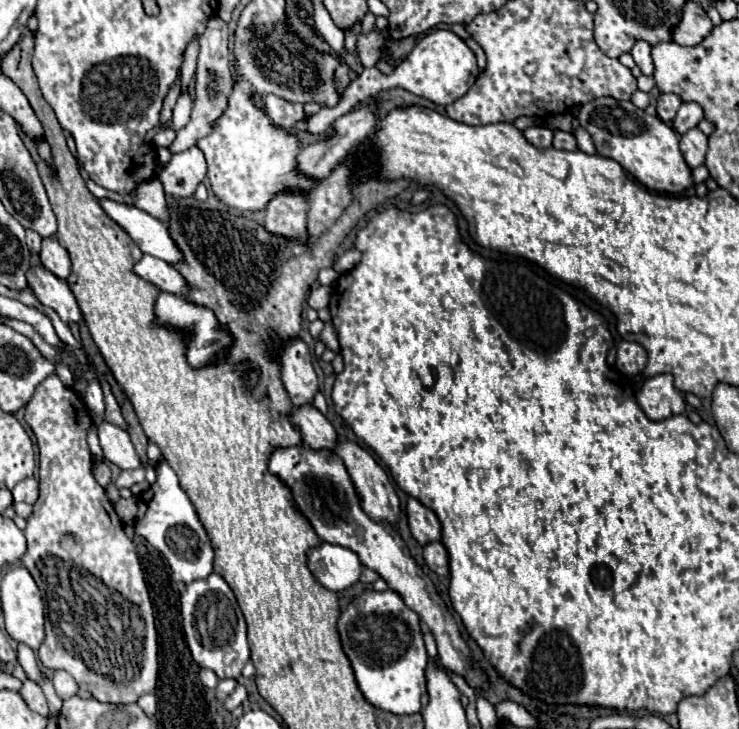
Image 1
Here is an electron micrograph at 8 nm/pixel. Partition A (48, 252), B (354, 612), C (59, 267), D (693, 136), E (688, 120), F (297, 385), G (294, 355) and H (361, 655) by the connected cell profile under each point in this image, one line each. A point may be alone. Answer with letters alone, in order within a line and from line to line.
A C
B H
D
E
F G

